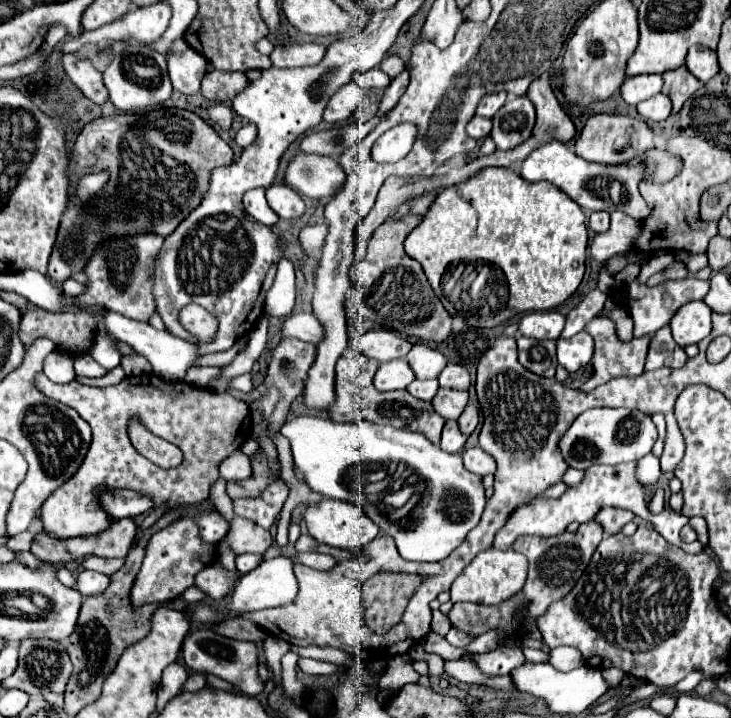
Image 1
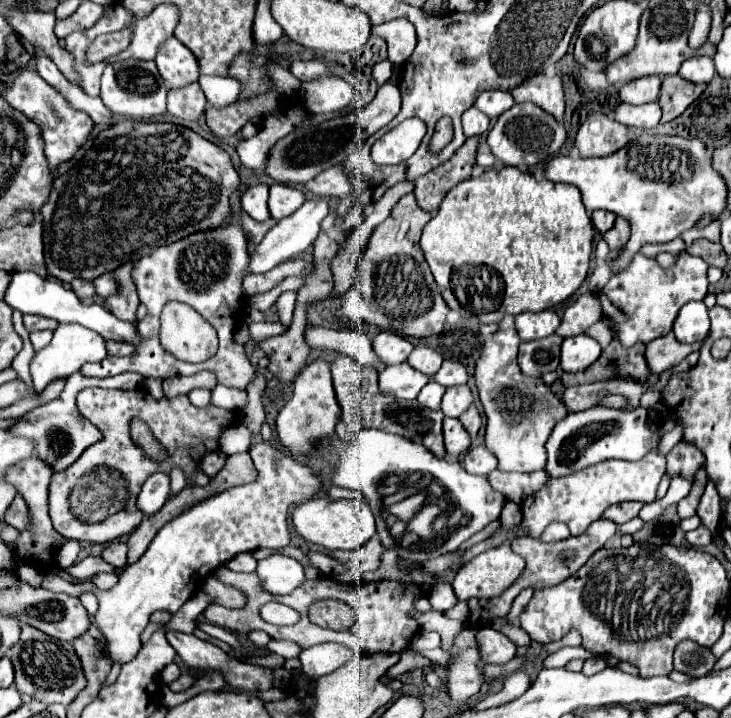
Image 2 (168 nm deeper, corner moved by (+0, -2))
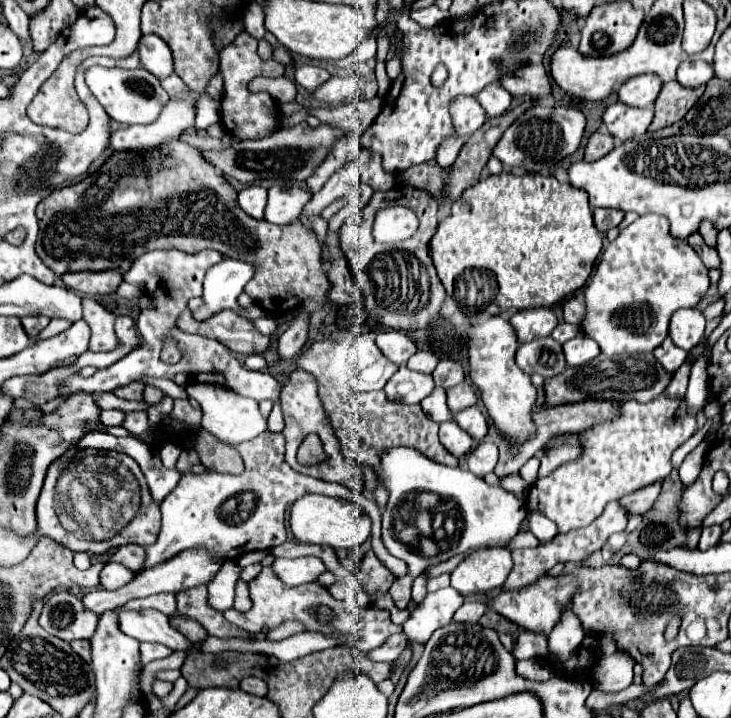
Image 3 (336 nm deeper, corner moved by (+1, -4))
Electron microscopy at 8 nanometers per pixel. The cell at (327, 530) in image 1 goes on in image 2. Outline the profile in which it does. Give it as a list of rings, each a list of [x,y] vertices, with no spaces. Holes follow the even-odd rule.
[[[327,496],[311,498],[299,504],[291,518],[299,536],[327,550],[355,550],[375,534],[373,512],[363,500],[331,500]]]

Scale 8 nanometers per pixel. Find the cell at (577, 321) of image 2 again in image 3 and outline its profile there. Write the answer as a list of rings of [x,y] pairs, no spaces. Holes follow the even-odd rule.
[[[562,322],[562,324],[558,324],[558,326],[554,328],[554,332],[552,332],[552,338],[554,338],[556,342],[564,344],[566,340],[574,338],[576,334],[580,334],[580,326],[574,326],[574,324],[566,324],[566,322]]]

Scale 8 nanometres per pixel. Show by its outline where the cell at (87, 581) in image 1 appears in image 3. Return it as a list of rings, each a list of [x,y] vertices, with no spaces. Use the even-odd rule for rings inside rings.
[[[110,562],[100,572],[100,586],[106,590],[118,590],[124,584],[128,584],[132,578],[134,578],[134,572],[130,572],[126,566]]]

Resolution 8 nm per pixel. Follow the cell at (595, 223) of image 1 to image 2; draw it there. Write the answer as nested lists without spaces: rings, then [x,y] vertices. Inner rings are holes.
[[[503,168],[499,172],[487,170],[479,178],[467,178],[465,182],[457,184],[445,196],[439,212],[423,228],[421,248],[423,248],[425,260],[431,266],[435,282],[441,286],[443,298],[450,309],[457,310],[463,306],[461,308],[463,314],[475,314],[479,316],[481,322],[499,324],[505,312],[513,316],[525,310],[539,312],[567,300],[583,284],[587,276],[591,250],[593,250],[593,224],[601,234],[605,234],[607,230],[613,228],[615,218],[617,216],[607,210],[595,210],[589,218],[589,214],[585,212],[579,188],[573,188],[569,184],[557,184],[551,180],[539,182],[535,180],[533,174],[521,172],[519,168]]]

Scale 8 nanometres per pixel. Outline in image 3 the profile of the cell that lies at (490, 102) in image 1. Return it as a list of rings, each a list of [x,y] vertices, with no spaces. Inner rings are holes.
[[[494,82],[494,84],[486,86],[486,88],[476,96],[476,100],[478,100],[480,106],[486,110],[486,116],[488,116],[488,118],[494,118],[494,116],[504,114],[504,112],[510,108],[512,96],[502,88],[500,82]]]

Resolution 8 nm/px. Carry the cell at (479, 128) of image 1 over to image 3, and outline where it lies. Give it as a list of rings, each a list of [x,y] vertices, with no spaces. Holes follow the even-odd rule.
[[[458,96],[450,104],[452,124],[458,136],[468,138],[486,122],[486,114],[474,96]]]

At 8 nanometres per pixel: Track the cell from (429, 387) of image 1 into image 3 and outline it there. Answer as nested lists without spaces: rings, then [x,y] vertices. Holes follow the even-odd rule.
[[[434,388],[432,394],[420,402],[420,406],[434,422],[446,422],[452,418],[452,412],[446,406],[446,392],[442,388]]]

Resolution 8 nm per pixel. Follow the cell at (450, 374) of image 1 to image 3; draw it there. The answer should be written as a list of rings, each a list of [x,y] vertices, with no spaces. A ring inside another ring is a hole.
[[[442,360],[436,366],[436,370],[434,370],[432,376],[434,376],[436,386],[440,386],[440,388],[446,390],[446,388],[452,388],[452,386],[456,386],[456,384],[460,384],[464,380],[464,370],[454,360]]]

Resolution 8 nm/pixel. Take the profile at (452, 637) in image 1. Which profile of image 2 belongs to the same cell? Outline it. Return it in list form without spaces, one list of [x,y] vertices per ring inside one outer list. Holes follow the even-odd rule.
[[[493,628],[479,630],[477,640],[481,644],[481,656],[485,664],[507,664],[515,656],[517,646],[505,634]]]

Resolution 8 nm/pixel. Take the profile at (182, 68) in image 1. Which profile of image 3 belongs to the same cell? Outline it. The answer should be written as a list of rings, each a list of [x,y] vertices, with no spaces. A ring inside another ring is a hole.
[[[156,34],[142,36],[138,50],[140,50],[140,64],[148,72],[152,72],[158,80],[164,80],[170,74],[174,74],[174,58],[170,46],[166,46],[162,38],[158,38]]]

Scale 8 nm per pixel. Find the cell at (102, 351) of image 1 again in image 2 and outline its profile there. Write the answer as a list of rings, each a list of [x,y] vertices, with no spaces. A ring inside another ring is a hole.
[[[59,324],[51,342],[35,352],[35,356],[31,358],[31,364],[29,364],[29,370],[31,370],[31,376],[33,376],[33,384],[39,392],[43,392],[43,388],[55,380],[55,378],[67,378],[71,376],[73,372],[77,372],[83,364],[87,362],[99,362],[107,356],[107,350],[105,350],[105,340],[89,330],[89,328],[83,328],[81,324]]]

